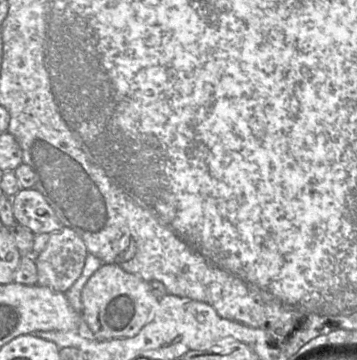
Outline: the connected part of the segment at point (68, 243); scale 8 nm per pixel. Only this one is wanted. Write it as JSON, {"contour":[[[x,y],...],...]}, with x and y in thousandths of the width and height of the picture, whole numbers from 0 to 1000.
{"contour":[[[176,631],[143,647],[123,694],[98,717],[104,789],[182,814],[227,764],[244,706],[235,669],[199,633]]]}

